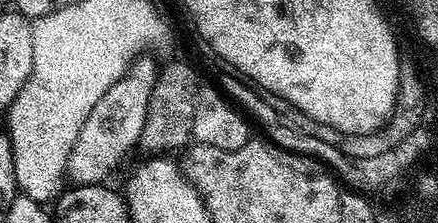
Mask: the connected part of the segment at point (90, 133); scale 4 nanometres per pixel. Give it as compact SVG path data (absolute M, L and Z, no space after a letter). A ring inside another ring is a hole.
M141 70L135 74L130 73L121 78L120 81L108 90L99 100L99 104L95 106L92 113L89 114L87 120L83 124L83 128L79 132L79 136L75 140L75 144L69 153L69 164L67 174L77 181L81 186L92 186L101 184L106 181L105 177L113 170L113 165L128 152L132 146L136 147L141 140L141 129L145 123L147 116L147 108L149 107L149 97L153 95L153 86L157 83L156 71L149 72Z

